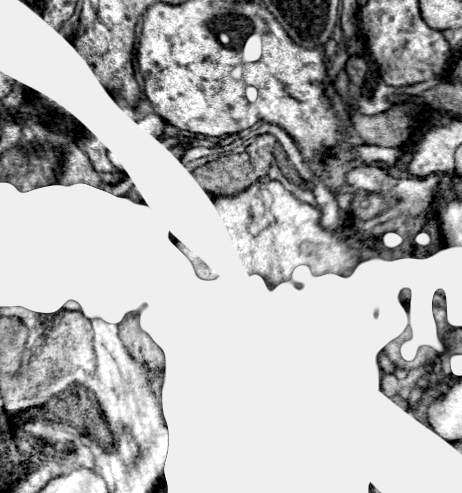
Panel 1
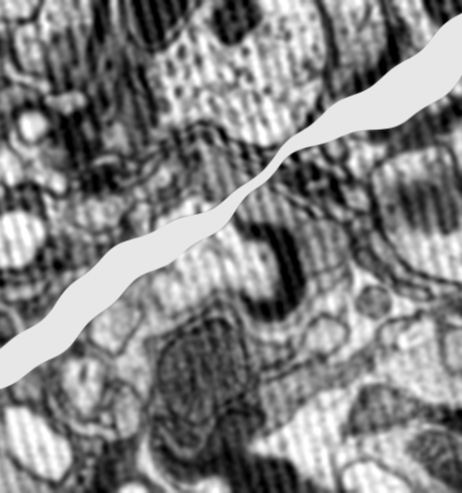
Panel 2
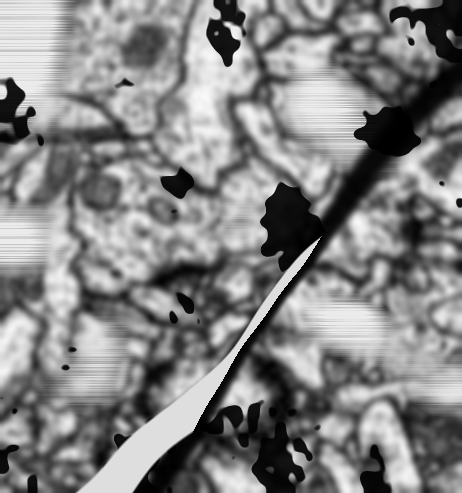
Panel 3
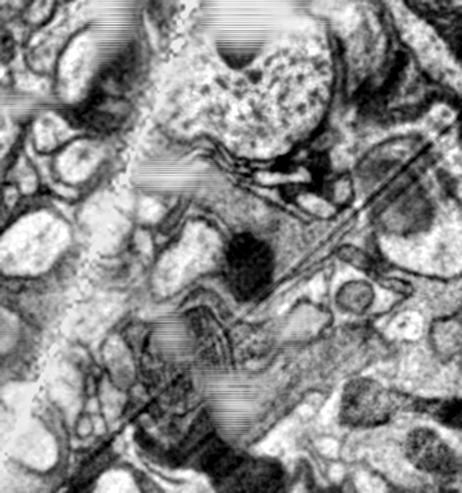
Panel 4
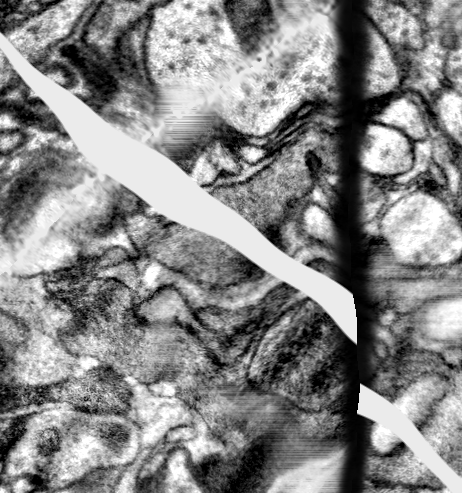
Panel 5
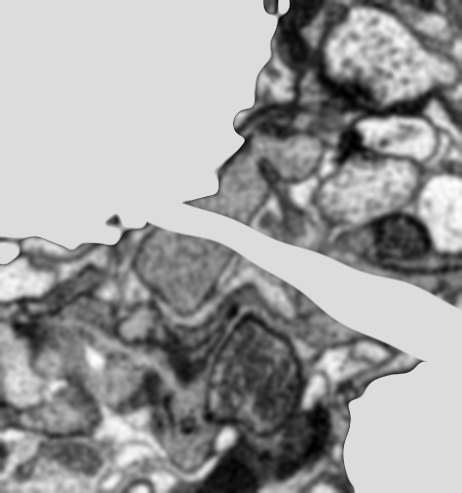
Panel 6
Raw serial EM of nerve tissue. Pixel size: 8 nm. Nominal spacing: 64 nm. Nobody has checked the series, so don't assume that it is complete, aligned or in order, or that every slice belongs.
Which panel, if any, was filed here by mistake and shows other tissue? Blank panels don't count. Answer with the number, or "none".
3

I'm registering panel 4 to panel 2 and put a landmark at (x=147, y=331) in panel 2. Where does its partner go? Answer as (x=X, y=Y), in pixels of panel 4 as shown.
(x=130, y=323)

